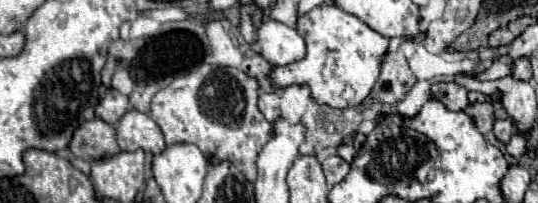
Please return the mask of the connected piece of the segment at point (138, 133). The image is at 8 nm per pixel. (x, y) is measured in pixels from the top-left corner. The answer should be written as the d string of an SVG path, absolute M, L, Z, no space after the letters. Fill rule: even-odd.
M136 109L128 111L120 119L116 131L118 131L118 145L122 151L142 149L152 155L158 155L166 147L164 135L156 125L156 121L150 115L140 113Z

